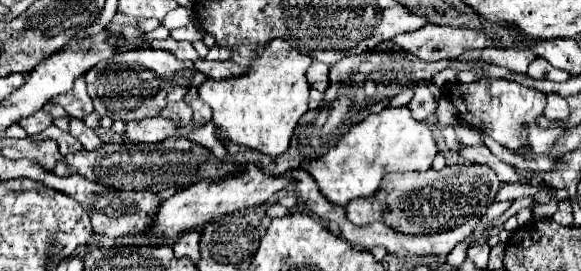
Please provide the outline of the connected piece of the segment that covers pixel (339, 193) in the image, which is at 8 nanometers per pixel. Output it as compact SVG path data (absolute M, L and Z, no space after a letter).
M386 108L380 114L372 114L358 126L352 126L338 146L302 168L316 180L328 202L346 206L346 202L354 198L370 198L388 172L428 170L436 152L438 146L428 124L414 120L408 108Z

